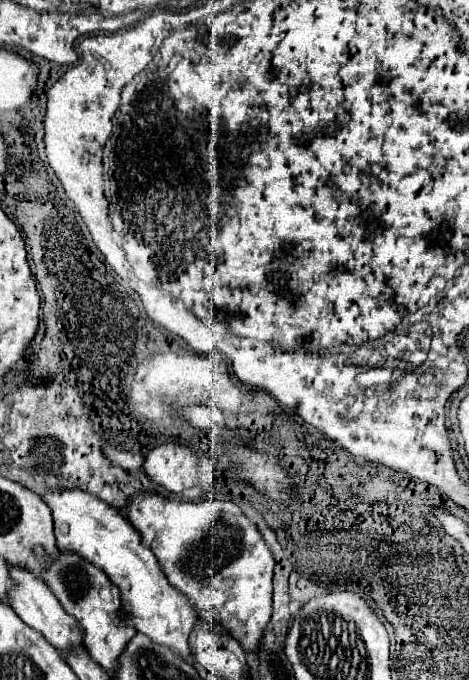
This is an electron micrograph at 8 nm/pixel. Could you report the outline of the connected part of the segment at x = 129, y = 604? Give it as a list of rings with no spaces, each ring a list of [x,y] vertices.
[[[48,489],[42,499],[52,509],[58,547],[86,557],[90,563],[104,569],[104,573],[120,587],[126,625],[148,635],[152,641],[158,641],[158,645],[174,649],[178,655],[192,663],[188,635],[198,613],[194,613],[186,597],[182,597],[182,593],[170,587],[166,577],[162,577],[158,559],[140,543],[138,531],[126,521],[126,517],[118,513],[118,509],[100,501],[96,495],[80,489]]]

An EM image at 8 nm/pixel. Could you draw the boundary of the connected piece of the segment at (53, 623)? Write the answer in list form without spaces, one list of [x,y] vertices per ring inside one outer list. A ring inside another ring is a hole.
[[[8,563],[8,575],[16,583],[12,587],[12,591],[8,593],[8,603],[28,627],[42,633],[46,637],[46,641],[50,641],[62,655],[66,655],[72,645],[82,645],[82,629],[80,629],[80,625],[70,615],[64,613],[58,599],[50,593],[50,589],[46,589],[46,585],[30,569]]]

